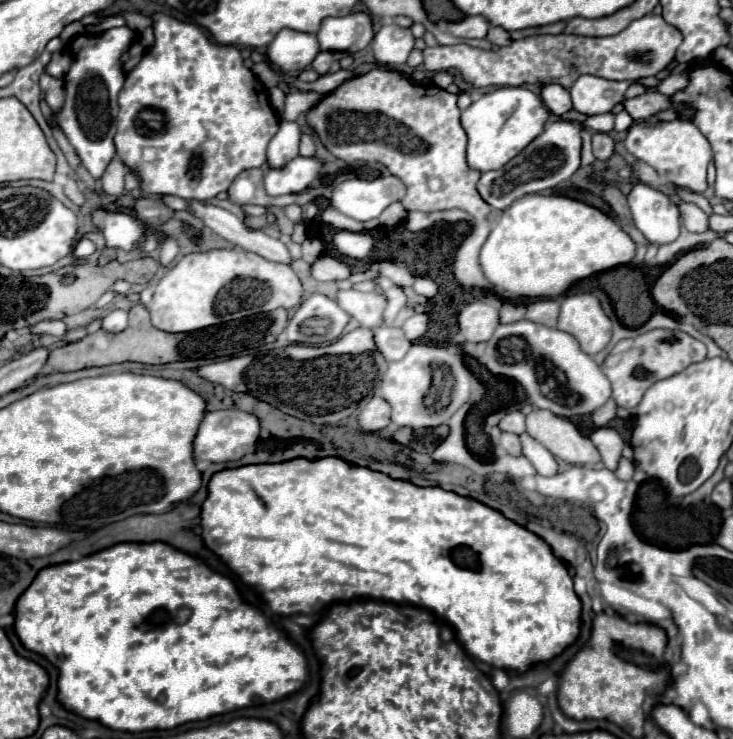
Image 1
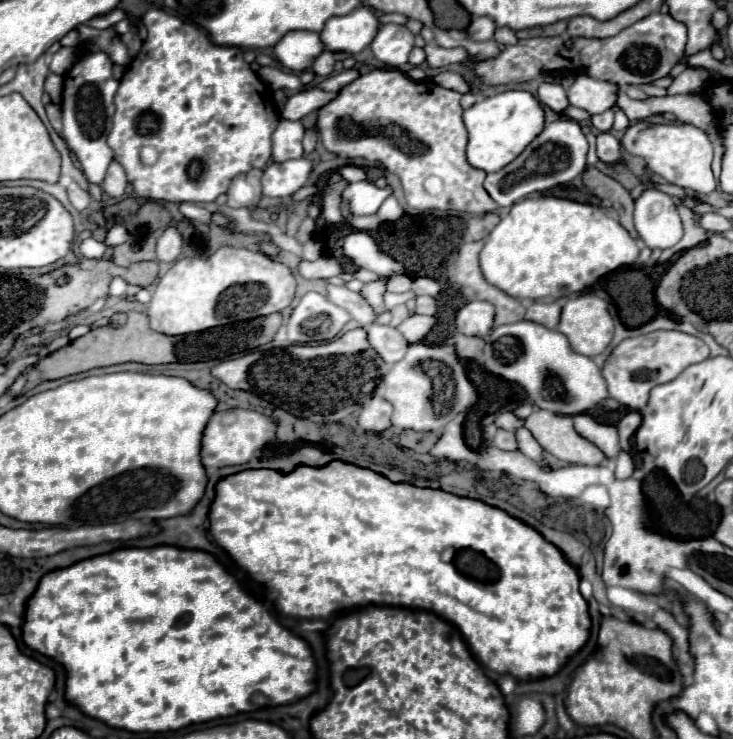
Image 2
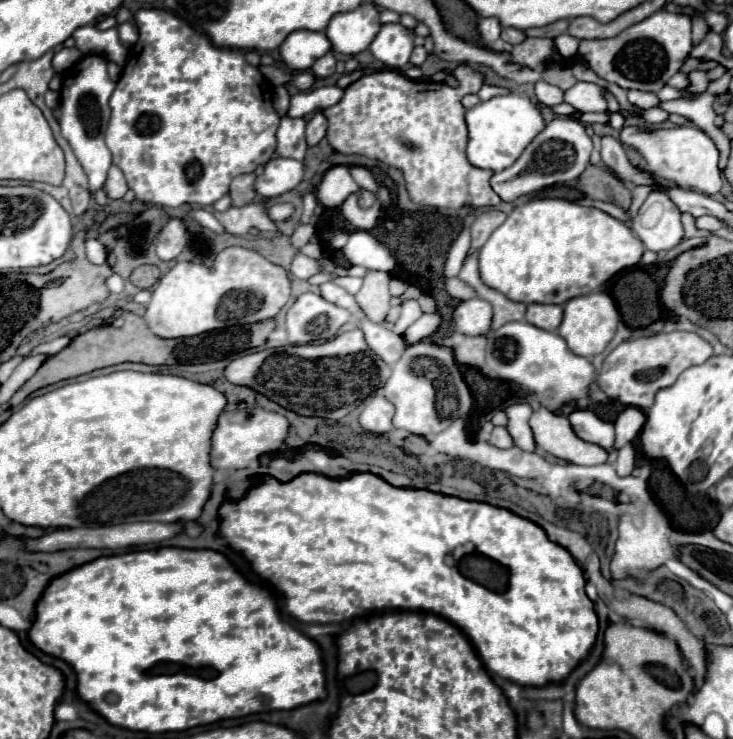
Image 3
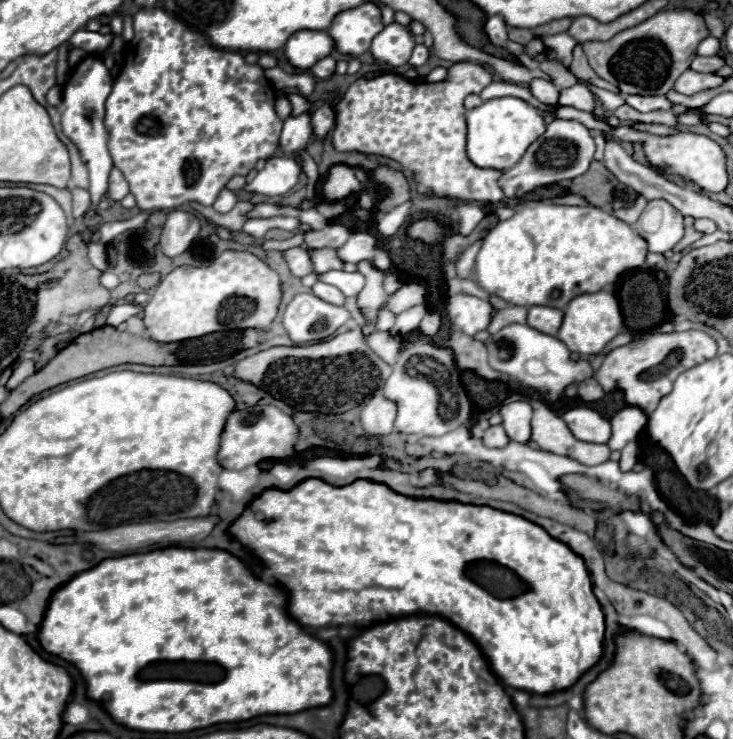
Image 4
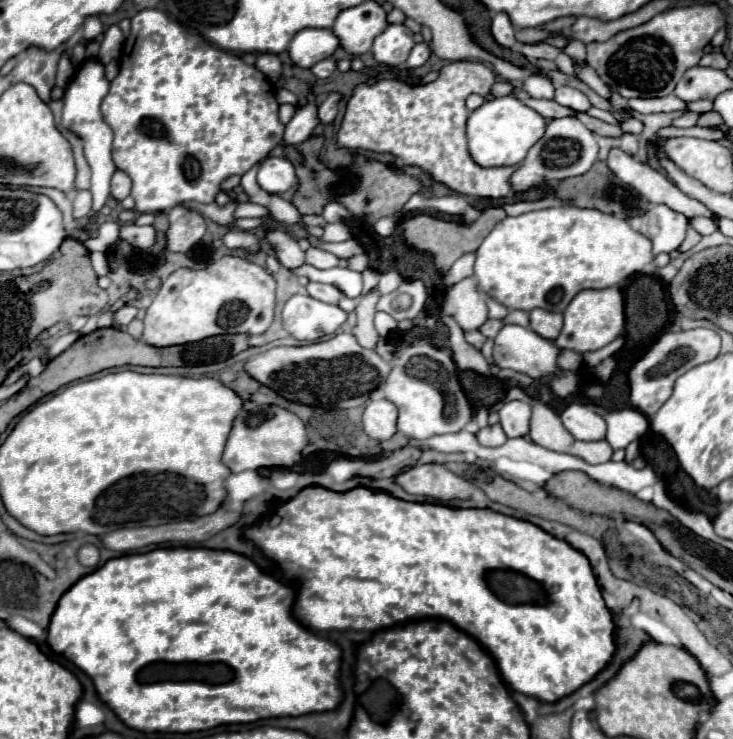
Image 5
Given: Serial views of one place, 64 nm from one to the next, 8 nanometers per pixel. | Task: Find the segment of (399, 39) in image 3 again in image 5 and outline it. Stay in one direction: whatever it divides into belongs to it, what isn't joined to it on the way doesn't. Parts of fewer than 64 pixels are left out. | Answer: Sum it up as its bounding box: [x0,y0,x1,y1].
[374,24,414,66]

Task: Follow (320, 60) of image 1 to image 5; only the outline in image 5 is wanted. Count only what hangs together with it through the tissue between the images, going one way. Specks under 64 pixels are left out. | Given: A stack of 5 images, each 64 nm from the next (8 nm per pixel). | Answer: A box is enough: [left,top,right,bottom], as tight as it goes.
[312,58,336,78]

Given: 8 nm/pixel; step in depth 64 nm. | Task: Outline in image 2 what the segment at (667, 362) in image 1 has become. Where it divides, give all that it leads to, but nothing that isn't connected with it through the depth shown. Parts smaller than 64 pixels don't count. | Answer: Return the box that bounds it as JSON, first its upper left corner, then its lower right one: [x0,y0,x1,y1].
[602,330,710,410]

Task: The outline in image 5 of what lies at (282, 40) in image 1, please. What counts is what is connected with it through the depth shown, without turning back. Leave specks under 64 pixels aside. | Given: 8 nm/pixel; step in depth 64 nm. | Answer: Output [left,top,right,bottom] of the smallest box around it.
[288,28,340,68]

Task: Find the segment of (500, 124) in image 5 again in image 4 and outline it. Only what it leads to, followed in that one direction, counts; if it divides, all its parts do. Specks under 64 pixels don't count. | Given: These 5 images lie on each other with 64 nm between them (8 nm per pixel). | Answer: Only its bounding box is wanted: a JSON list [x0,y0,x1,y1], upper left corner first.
[468,98,544,170]

